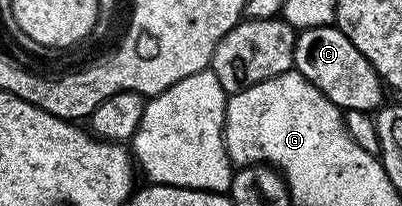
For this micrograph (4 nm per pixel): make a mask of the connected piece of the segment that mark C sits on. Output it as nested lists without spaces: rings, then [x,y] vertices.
[[[338,25],[305,28],[296,34],[294,70],[302,73],[313,85],[317,85],[317,89],[321,89],[321,93],[325,93],[325,97],[329,97],[329,101],[333,101],[333,105],[344,112],[374,113],[384,106],[383,79],[377,69],[369,65],[365,53],[361,53],[361,49],[357,49],[357,45],[353,45],[353,41],[349,41],[349,37],[341,33]]]

